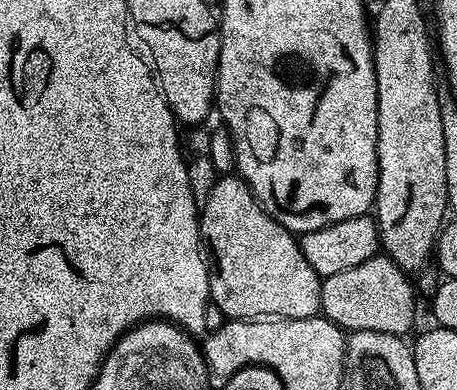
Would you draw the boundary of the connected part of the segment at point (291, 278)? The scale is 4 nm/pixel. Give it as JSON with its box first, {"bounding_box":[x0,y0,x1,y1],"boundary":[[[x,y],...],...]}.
{"bounding_box":[199,175,321,320],"boundary":[[[238,175],[219,176],[209,198],[201,205],[199,214],[199,239],[209,257],[210,303],[221,308],[227,318],[233,320],[257,320],[282,318],[304,320],[320,315],[321,277],[305,262],[296,233],[281,226],[257,202],[250,186]]]}

